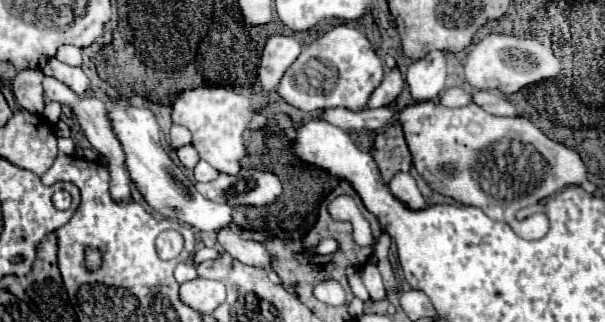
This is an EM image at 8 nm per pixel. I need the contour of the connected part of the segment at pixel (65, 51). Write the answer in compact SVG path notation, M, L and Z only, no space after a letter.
M62 45L62 47L56 51L56 55L54 55L54 57L56 57L58 61L68 63L68 65L74 65L74 67L82 65L80 49L78 49L78 47L74 47L74 45Z

